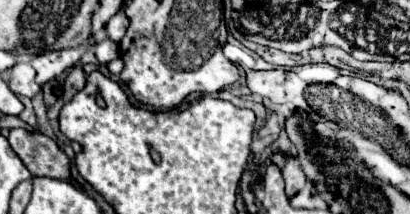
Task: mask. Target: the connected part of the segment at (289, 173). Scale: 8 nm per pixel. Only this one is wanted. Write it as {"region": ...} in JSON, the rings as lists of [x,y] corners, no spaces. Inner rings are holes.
{"region":[[[276,153],[271,157],[271,162],[280,168],[283,179],[286,181],[286,189],[290,189],[290,191],[286,191],[290,197],[296,195],[300,189],[304,189],[306,177],[294,157]]]}

